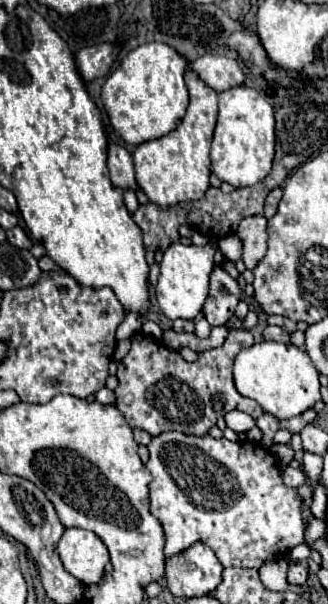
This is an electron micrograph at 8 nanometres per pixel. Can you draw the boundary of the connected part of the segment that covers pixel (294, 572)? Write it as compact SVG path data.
M289 563L289 583L305 585L305 581L307 581L307 567L303 563Z

